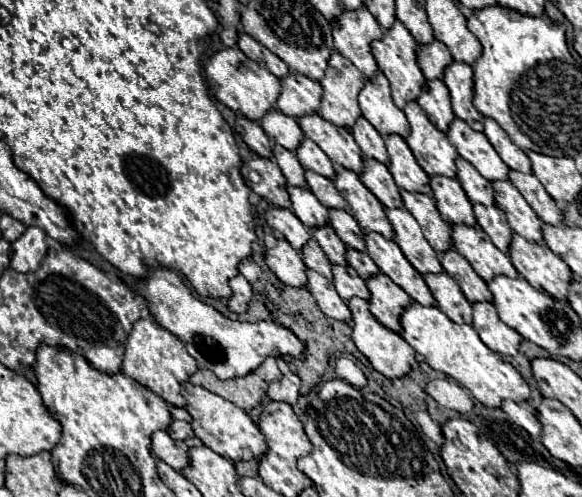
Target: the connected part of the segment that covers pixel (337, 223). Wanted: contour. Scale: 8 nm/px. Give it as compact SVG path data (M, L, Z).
M331 209L329 211L329 221L331 227L335 229L335 233L339 235L339 239L357 251L365 251L365 233L359 227L359 223L353 219L353 215L349 215L343 209Z

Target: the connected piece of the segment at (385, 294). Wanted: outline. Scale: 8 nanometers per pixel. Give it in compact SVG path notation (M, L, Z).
M383 273L367 279L367 287L371 291L371 313L375 319L387 329L401 333L403 329L399 319L403 311L413 303L413 299Z

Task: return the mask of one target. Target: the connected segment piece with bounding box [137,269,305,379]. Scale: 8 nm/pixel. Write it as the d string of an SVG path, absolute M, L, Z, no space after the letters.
M153 269L147 277L147 283L137 283L137 289L149 301L153 319L185 343L189 355L197 361L199 369L209 369L219 379L243 377L255 371L269 355L289 355L293 359L305 359L305 345L299 337L293 335L291 329L277 325L273 321L231 321L229 317L221 315L215 307L193 297L189 287L181 281L181 277L175 271Z

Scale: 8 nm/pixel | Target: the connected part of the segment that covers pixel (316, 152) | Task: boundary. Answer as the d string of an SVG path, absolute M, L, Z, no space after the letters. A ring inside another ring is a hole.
M305 139L301 143L301 147L297 149L297 157L305 169L315 171L327 179L335 179L335 169L331 159L311 139Z

